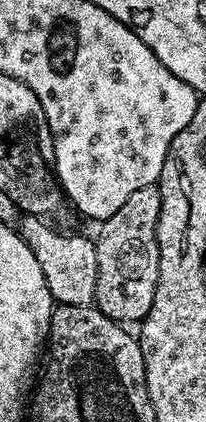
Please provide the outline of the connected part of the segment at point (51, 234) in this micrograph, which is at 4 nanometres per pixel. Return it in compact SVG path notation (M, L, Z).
M30 213L24 214L19 221L19 232L23 243L31 247L31 255L39 259L43 267L43 279L51 291L57 305L91 305L94 304L95 275L97 274L97 246L94 238L80 237L73 233L68 237L57 229L52 229L50 222L43 217Z

